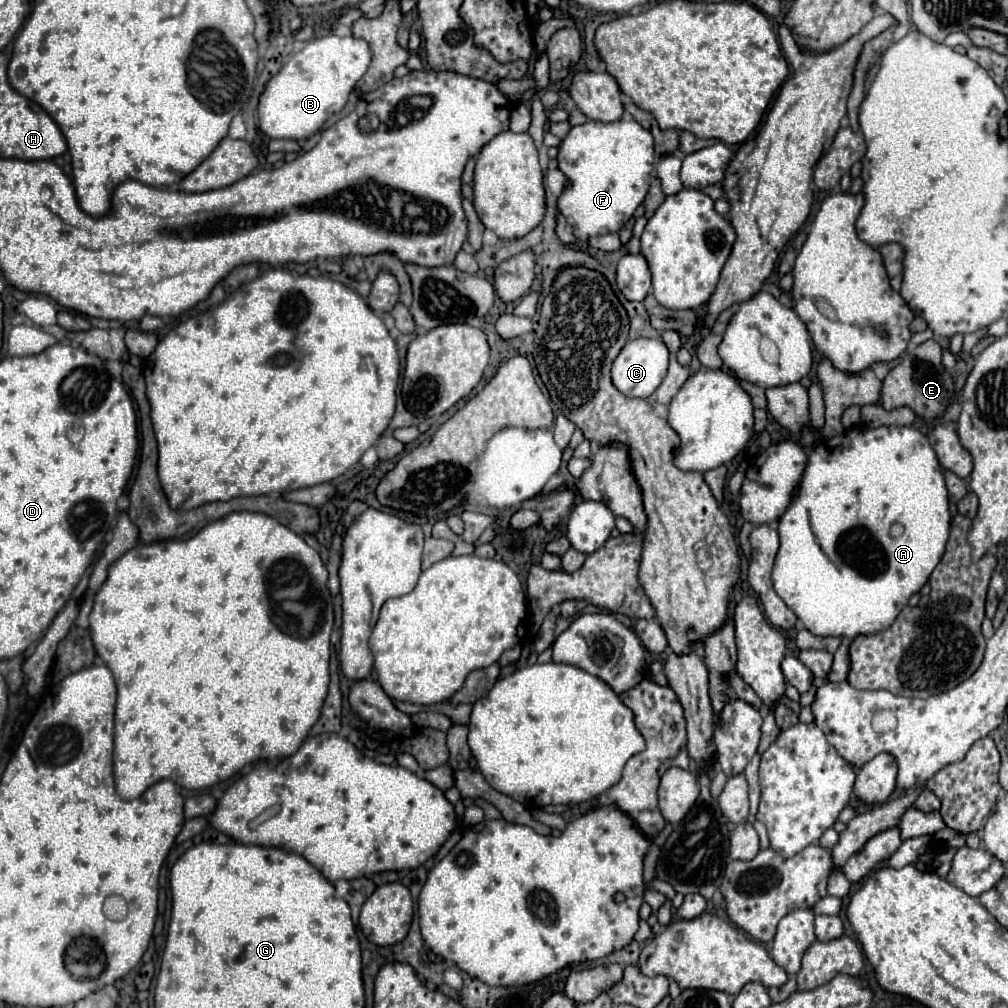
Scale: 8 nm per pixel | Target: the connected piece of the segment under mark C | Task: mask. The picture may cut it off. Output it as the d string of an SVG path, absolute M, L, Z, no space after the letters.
M638 338L628 342L618 358L612 364L612 382L614 386L632 398L648 398L662 384L668 370L668 348L660 338Z

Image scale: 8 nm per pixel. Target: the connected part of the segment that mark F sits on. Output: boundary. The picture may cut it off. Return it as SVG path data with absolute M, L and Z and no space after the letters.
M634 120L610 124L586 122L572 126L560 144L558 168L570 178L572 186L558 198L558 208L572 226L574 236L588 240L592 236L618 232L646 198L654 166L652 134Z

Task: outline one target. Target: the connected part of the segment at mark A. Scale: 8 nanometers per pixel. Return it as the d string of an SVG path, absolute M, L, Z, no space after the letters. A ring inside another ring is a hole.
M910 426L852 428L816 446L808 454L800 488L794 492L792 501L778 526L780 550L776 554L772 582L776 594L792 612L796 612L796 618L812 634L822 638L836 636L854 640L856 636L878 634L890 628L910 596L920 592L928 582L946 550L952 516L948 510L944 474L928 438ZM854 528L862 528L862 548L858 548L858 562L846 562L838 554L838 544L842 536ZM864 530L868 530L876 546L864 546ZM820 542L830 542L830 550L824 552L824 548L818 546Z

